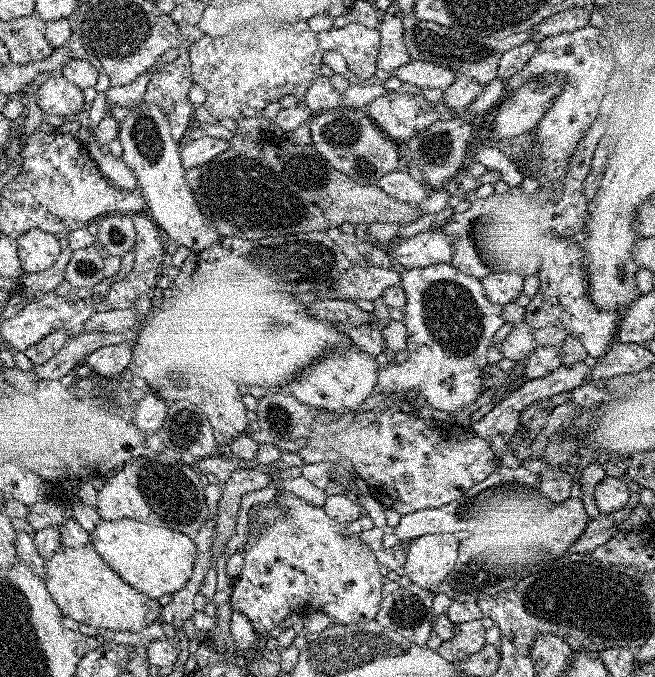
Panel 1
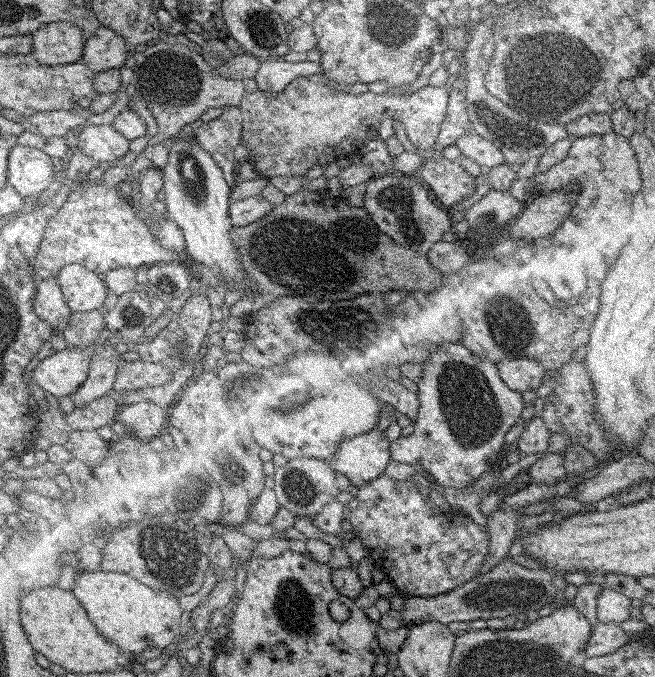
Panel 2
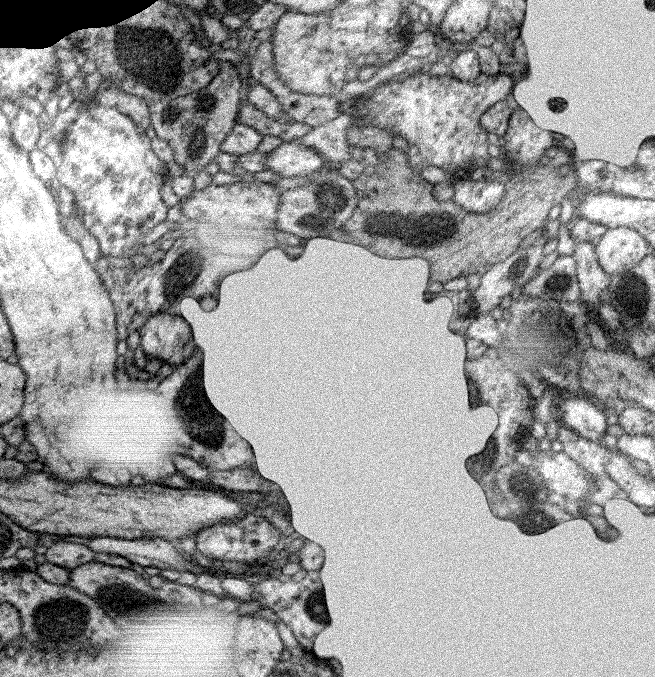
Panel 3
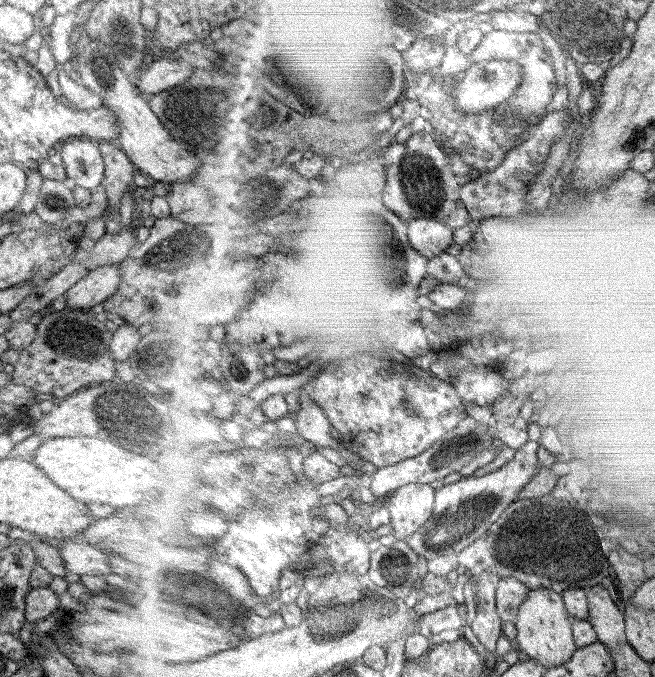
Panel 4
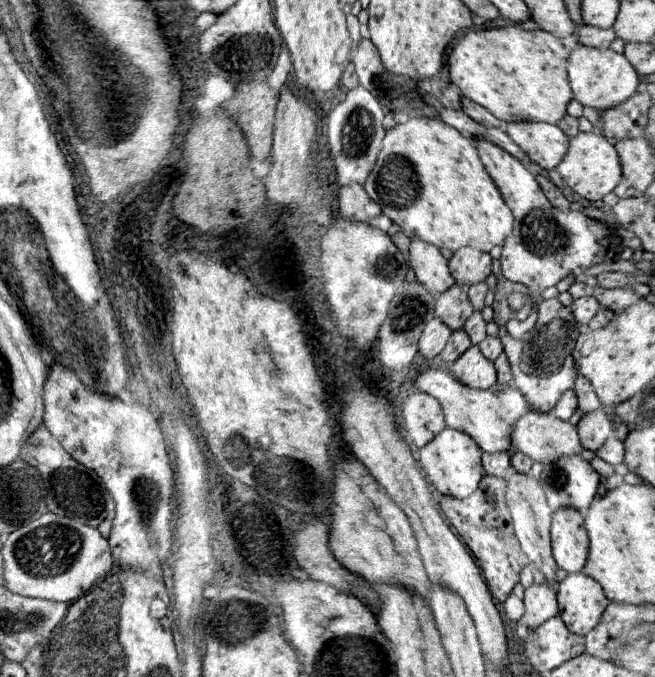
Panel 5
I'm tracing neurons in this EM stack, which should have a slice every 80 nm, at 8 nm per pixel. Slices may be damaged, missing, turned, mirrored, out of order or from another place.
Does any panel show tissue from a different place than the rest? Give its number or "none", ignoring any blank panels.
5

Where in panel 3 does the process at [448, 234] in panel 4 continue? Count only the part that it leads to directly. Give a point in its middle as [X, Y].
[162, 338]

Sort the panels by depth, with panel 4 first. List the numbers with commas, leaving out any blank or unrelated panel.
4, 1, 2, 3

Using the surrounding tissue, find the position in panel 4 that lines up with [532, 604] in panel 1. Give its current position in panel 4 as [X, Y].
[497, 551]

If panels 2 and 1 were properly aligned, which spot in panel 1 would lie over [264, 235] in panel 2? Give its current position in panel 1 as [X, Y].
[210, 175]

